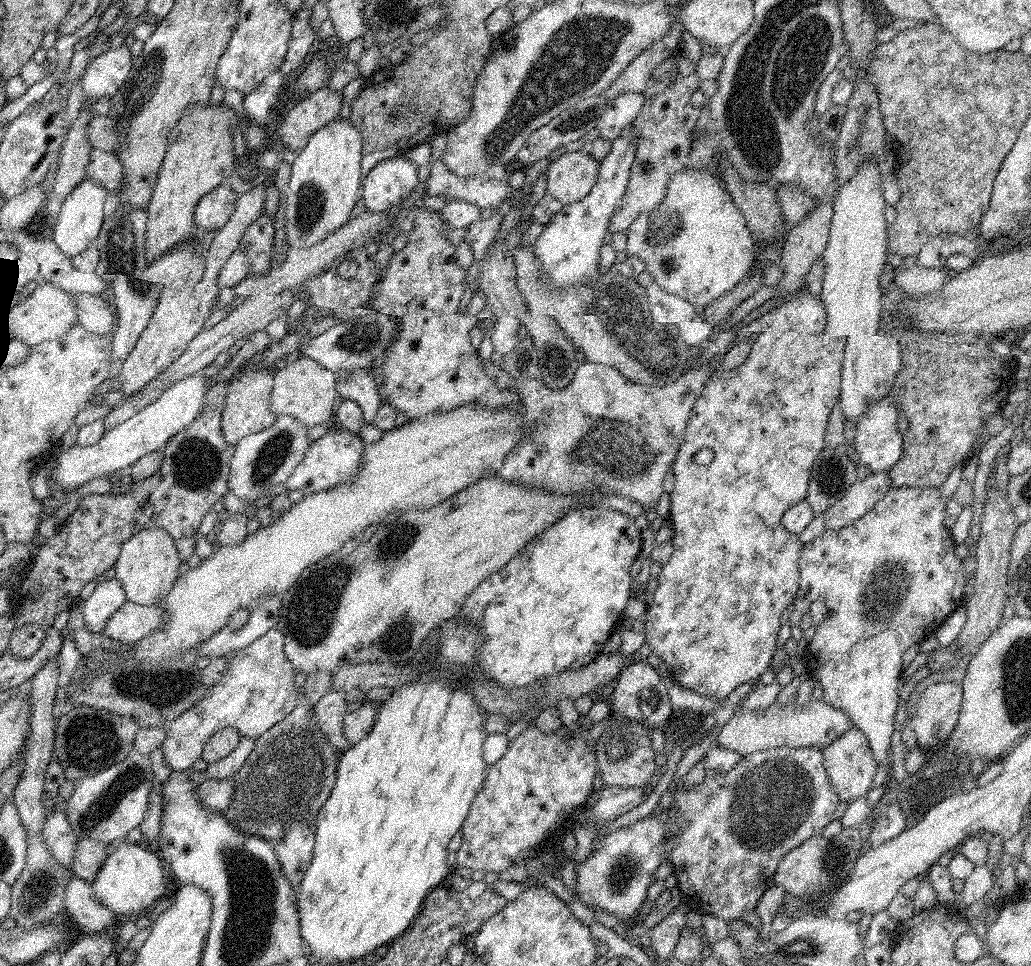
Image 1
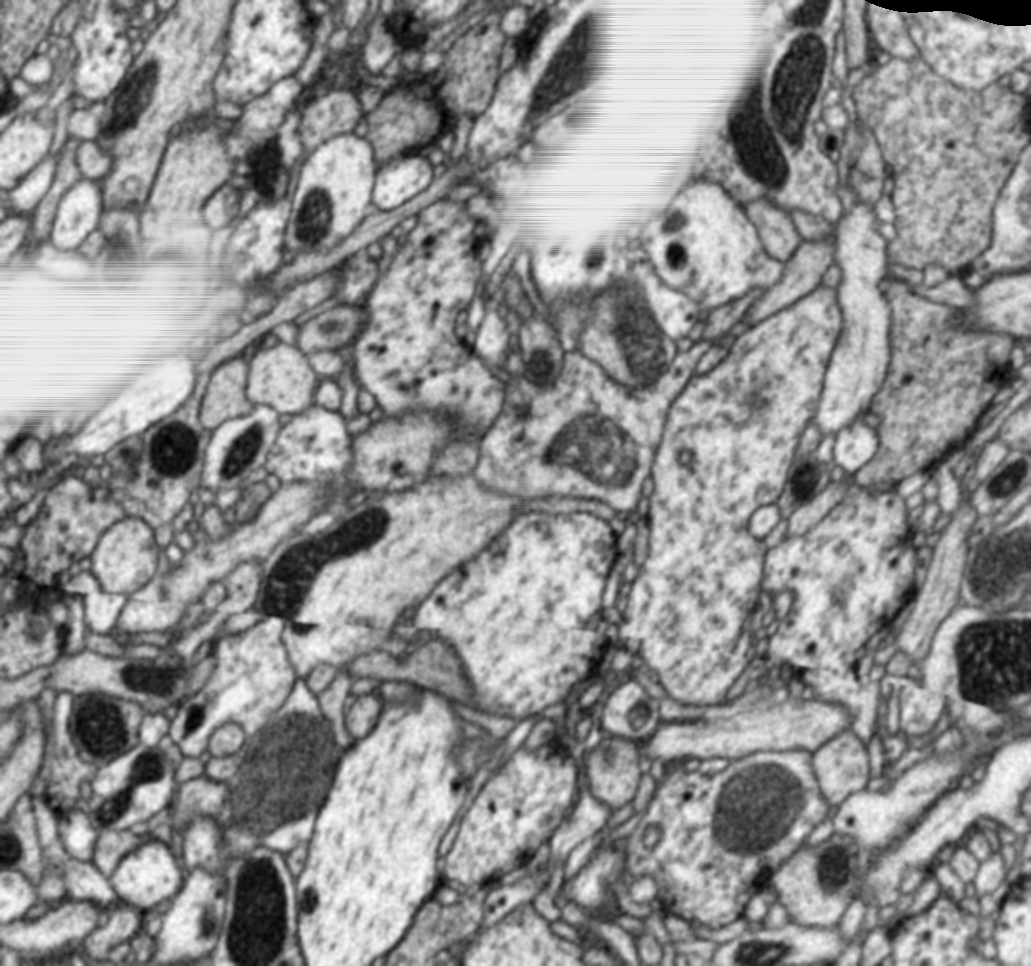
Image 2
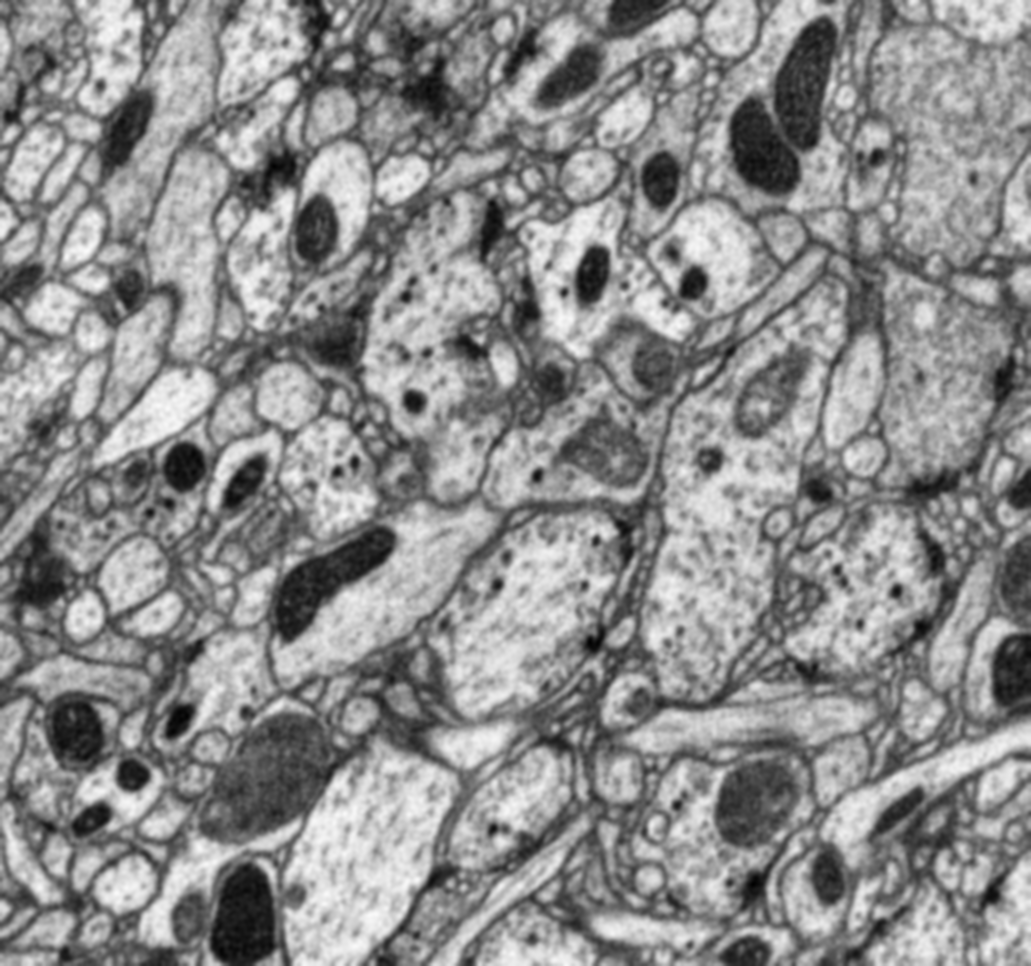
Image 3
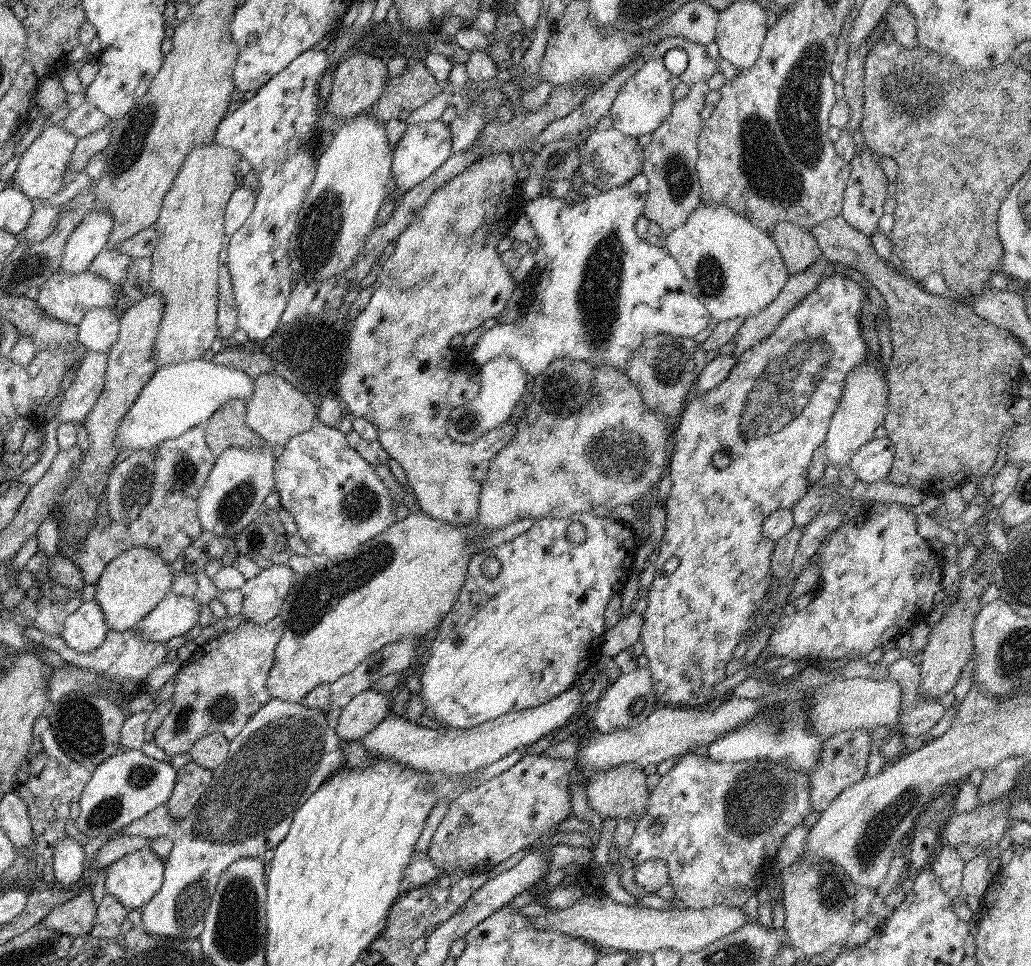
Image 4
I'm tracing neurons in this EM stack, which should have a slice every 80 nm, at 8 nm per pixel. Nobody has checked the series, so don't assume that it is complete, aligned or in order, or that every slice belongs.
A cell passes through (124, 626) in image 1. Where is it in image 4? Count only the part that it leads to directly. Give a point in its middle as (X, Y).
(175, 615)

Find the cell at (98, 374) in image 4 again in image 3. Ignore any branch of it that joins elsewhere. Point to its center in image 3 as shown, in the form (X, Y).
(84, 401)

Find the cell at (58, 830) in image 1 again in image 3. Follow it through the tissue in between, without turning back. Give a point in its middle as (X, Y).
(56, 855)

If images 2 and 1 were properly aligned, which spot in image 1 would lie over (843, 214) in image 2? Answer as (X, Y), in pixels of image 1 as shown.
(840, 199)

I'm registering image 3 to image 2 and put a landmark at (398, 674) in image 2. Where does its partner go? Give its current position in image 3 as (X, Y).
(391, 678)

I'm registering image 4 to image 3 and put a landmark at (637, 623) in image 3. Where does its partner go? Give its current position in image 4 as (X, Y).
(638, 628)

